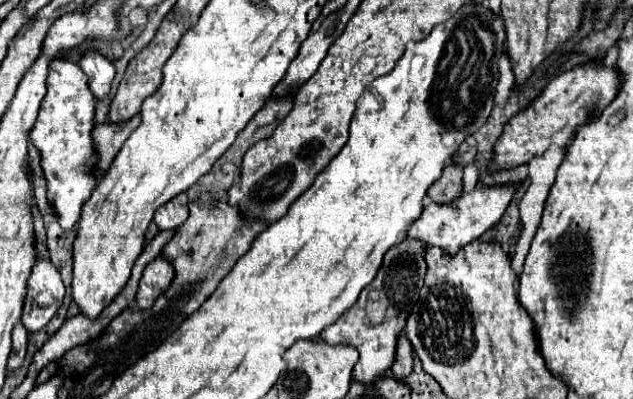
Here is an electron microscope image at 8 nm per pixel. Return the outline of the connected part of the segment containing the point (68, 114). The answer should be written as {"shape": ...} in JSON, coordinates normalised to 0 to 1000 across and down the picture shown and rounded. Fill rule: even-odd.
{"shape":[[[137,128],[125,163],[103,148],[90,148],[77,168],[74,238],[65,253],[62,293],[55,303],[55,318],[49,323],[49,353],[65,388],[65,424],[74,454],[74,499],[84,529],[90,534],[93,564],[103,584],[115,579],[128,514],[144,494],[147,474],[156,464],[160,444],[160,434],[153,429],[156,393],[144,338],[150,318],[150,248],[156,253],[172,238],[179,193],[182,193],[179,158],[147,128]],[[134,188],[141,193],[141,218]]]}

